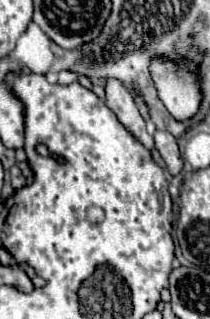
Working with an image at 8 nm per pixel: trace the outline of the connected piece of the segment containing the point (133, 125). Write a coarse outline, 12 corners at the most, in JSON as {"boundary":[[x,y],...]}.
{"boundary":[[106,82],[106,106],[148,150],[154,139],[132,94]]}

